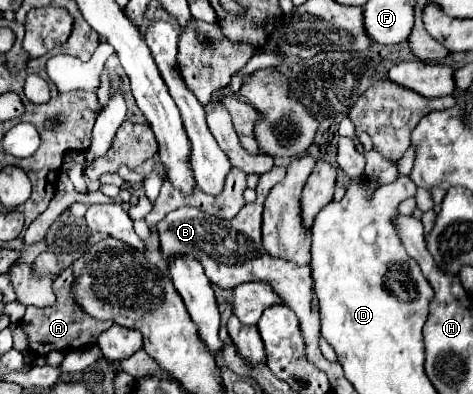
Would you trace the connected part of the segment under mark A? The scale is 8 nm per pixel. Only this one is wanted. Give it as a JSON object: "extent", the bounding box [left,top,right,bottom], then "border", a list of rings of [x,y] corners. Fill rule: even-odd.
{"extent":[21,267,113,355],"border":[[[67,267],[57,281],[53,283],[55,295],[57,295],[57,303],[51,307],[27,307],[27,313],[21,321],[25,333],[29,335],[29,349],[35,355],[47,355],[53,349],[59,351],[73,351],[73,349],[85,349],[85,347],[93,347],[97,343],[97,337],[109,329],[113,323],[111,321],[97,321],[93,317],[89,317],[81,307],[77,307],[73,301],[73,269]]]}

